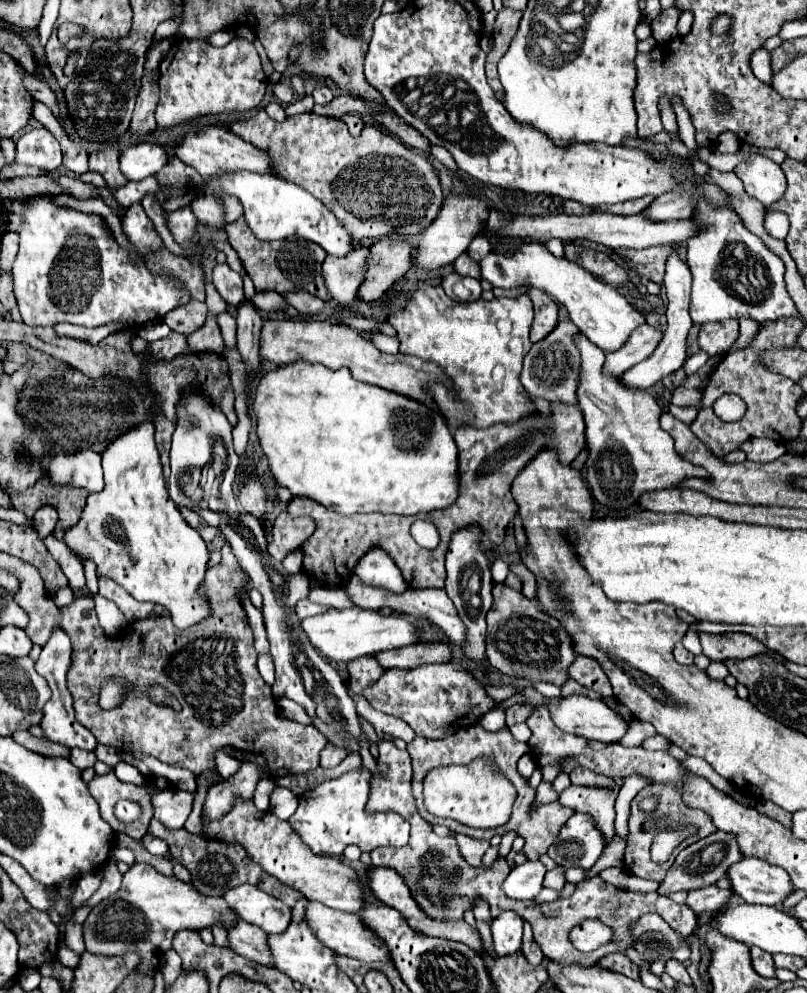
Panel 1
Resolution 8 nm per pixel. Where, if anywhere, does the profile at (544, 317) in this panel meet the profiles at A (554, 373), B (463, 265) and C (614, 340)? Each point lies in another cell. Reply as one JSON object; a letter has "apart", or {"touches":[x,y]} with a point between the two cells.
{"A":{"touches":[548,333]},"B":"apart","C":{"touches":[547,295]}}

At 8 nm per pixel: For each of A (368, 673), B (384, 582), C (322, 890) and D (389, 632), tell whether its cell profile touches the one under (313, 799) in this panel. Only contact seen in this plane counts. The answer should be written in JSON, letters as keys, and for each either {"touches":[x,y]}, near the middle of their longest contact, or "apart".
{"A":"apart","B":"apart","C":{"touches":[309,845]},"D":"apart"}

